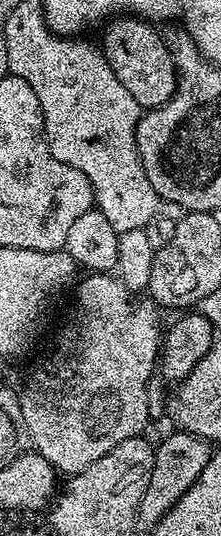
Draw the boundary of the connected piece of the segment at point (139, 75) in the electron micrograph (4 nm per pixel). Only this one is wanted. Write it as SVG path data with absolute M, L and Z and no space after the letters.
M112 17L107 20L102 50L114 77L130 92L130 97L138 101L141 109L151 109L166 105L176 92L176 63L170 49L164 43L163 34L155 31L151 22L139 17Z

